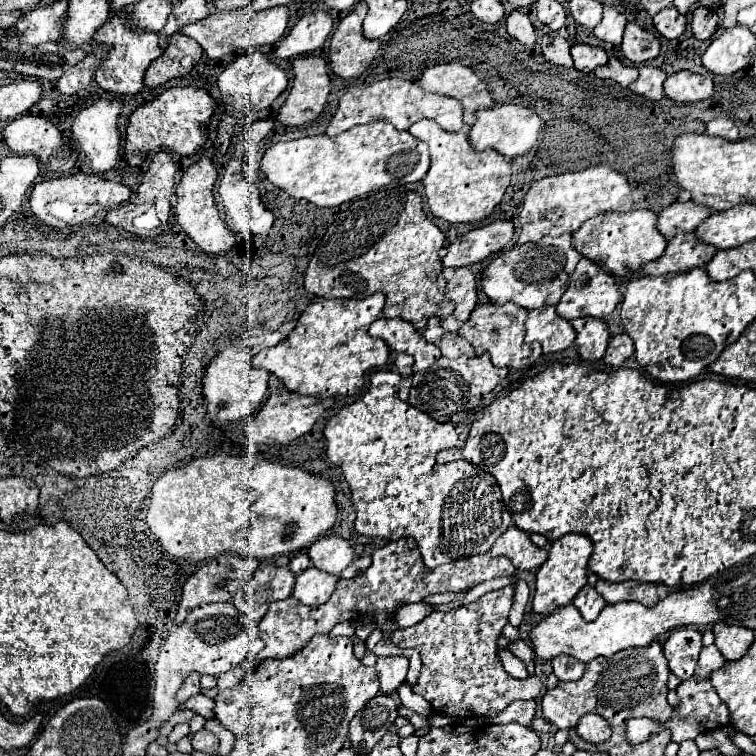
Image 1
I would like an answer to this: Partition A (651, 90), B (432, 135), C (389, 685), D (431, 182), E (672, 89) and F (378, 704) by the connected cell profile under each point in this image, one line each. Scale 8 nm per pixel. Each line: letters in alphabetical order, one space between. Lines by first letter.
A
B D
C
E
F

